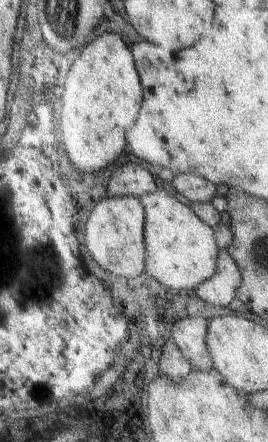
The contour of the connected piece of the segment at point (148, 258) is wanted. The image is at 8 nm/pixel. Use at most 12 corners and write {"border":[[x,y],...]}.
{"border":[[161,188],[143,207],[143,273],[193,290],[214,273],[214,232]]}

